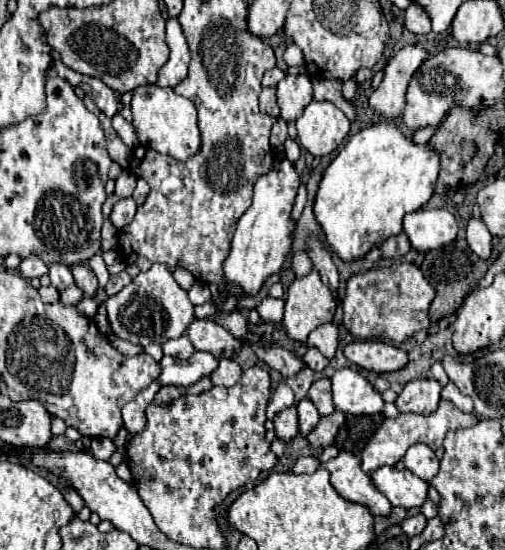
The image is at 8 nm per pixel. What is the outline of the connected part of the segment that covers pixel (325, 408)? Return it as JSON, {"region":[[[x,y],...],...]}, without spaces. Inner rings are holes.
{"region":[[[320,378],[312,384],[308,398],[314,402],[314,406],[318,408],[320,416],[328,416],[334,412],[334,402],[332,402],[332,388],[330,388],[330,380],[328,378]]]}

